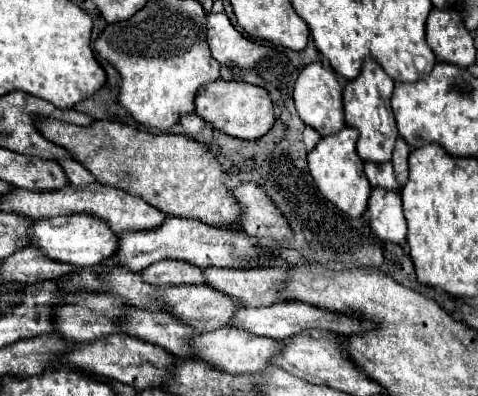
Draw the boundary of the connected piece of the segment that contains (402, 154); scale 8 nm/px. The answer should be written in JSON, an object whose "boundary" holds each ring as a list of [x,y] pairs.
{"boundary":[[[398,138],[394,154],[392,154],[392,164],[394,164],[394,174],[396,174],[396,180],[400,186],[404,186],[408,182],[408,156],[410,156],[408,144],[402,138]]]}

